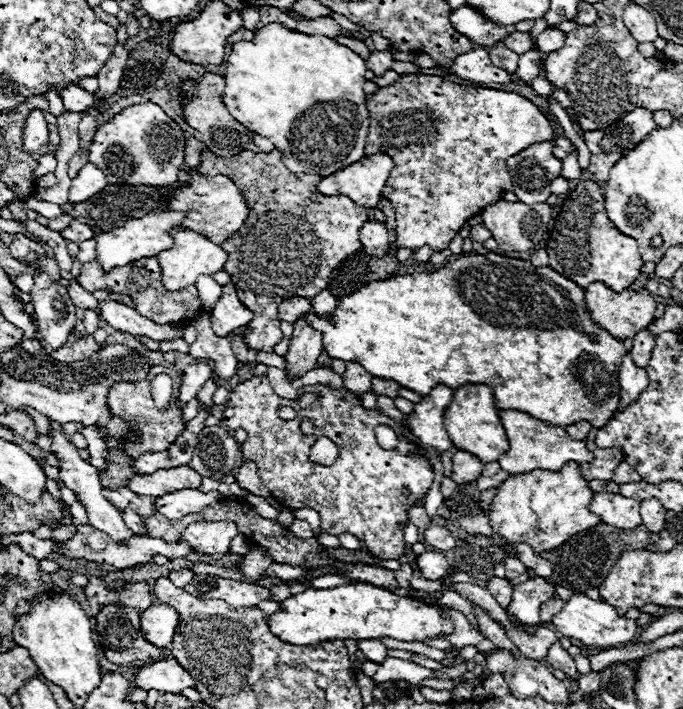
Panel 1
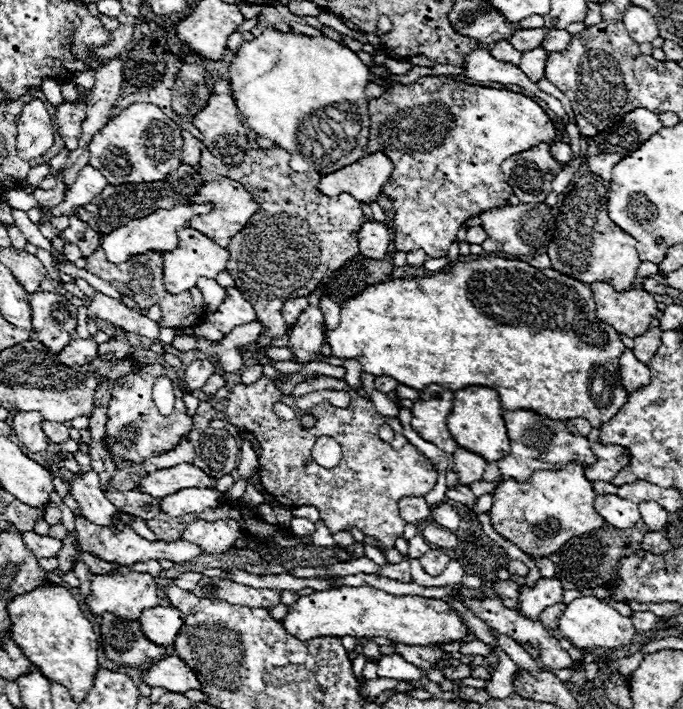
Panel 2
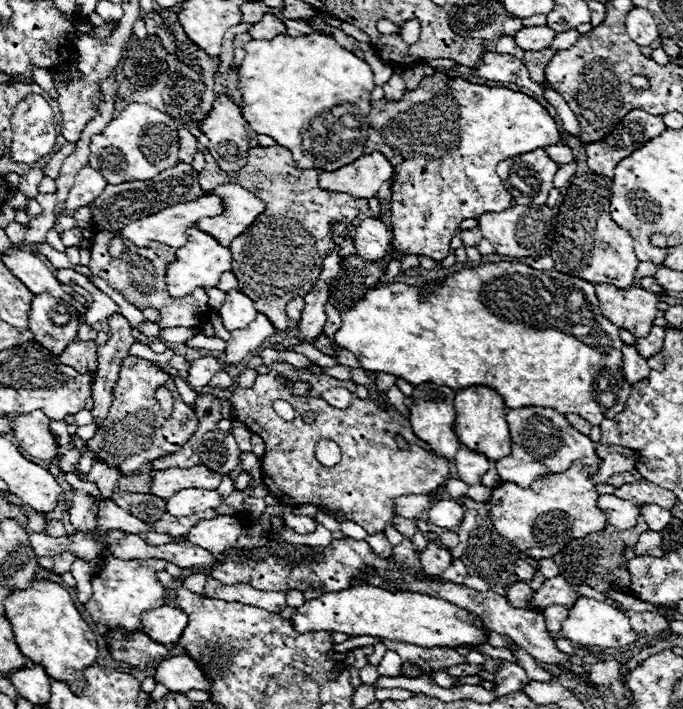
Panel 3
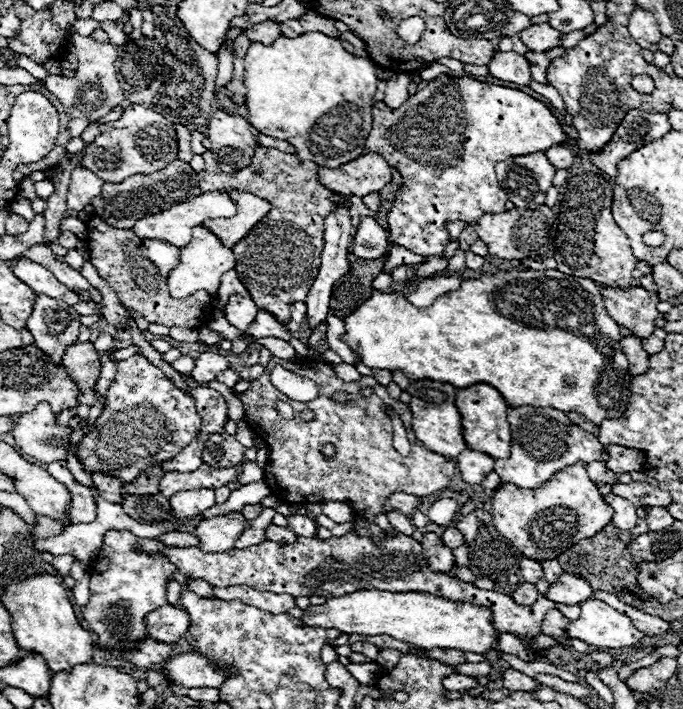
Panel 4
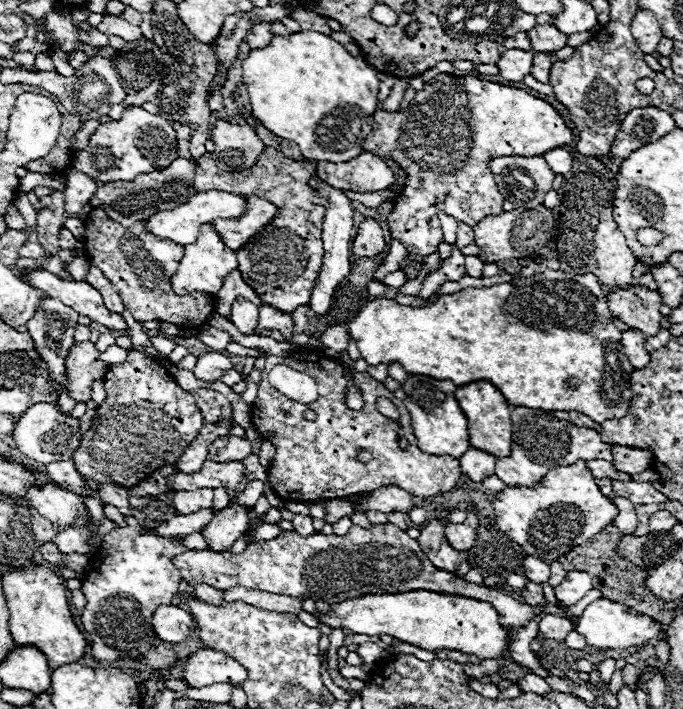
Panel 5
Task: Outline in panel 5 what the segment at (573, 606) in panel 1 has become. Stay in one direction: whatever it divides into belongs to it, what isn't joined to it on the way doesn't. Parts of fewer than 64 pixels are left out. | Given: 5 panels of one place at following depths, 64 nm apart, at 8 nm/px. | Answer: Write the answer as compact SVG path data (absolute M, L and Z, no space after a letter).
M600 598L596 602L592 602L580 616L580 622L576 626L576 630L586 638L586 642L594 648L610 648L610 650L618 650L618 648L630 648L630 646L638 646L638 644L646 644L654 638L658 638L658 634L662 632L662 624L656 622L654 618L634 612L632 608L628 608L626 604L620 602L612 602L608 598Z

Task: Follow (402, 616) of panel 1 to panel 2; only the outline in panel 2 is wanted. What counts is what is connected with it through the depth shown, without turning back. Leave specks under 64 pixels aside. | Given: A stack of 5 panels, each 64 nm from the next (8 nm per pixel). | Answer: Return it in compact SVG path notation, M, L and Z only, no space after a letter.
M342 586L334 590L314 592L302 596L288 608L288 616L282 620L284 628L300 638L310 640L316 636L352 636L352 638L388 638L410 646L434 646L460 642L470 634L464 620L440 598L424 596L394 596L372 586Z

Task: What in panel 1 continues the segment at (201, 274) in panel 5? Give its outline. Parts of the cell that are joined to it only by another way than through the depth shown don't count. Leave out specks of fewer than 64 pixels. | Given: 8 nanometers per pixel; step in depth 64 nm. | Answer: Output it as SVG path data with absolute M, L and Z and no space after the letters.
M178 228L178 230L172 232L172 236L174 236L174 248L158 254L158 260L160 260L160 266L162 266L162 284L164 284L166 290L178 292L186 286L196 284L196 278L200 274L212 276L212 274L216 274L224 268L224 264L228 260L228 252L224 252L222 246L214 244L212 240L204 238L202 234L198 234L194 230Z

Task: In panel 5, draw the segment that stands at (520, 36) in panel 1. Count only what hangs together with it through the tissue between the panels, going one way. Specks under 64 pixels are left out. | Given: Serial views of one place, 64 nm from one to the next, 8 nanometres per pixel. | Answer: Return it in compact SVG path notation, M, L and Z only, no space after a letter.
M536 24L534 30L528 30L528 36L536 52L562 50L568 42L568 36L560 34L560 30L556 30L556 26L552 24Z

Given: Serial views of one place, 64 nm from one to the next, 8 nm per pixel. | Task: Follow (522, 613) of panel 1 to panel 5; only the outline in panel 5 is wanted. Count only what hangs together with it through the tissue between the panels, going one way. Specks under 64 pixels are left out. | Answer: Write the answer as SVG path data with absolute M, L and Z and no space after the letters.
M572 570L566 574L564 582L556 588L556 596L562 604L566 606L572 606L576 604L582 596L586 596L588 590L592 590L592 578L588 572L578 572L578 570Z

